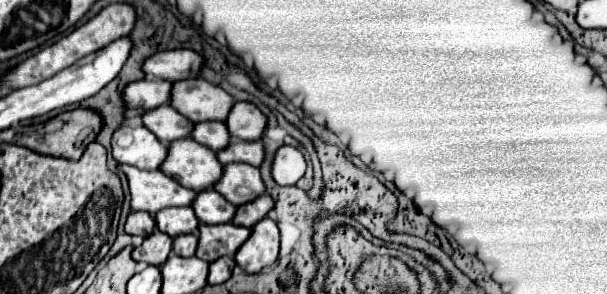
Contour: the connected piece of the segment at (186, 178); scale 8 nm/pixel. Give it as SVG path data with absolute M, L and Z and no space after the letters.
M193 138L175 140L167 148L167 160L163 160L163 174L169 174L181 186L195 192L211 188L221 178L221 170L223 166L215 152Z

